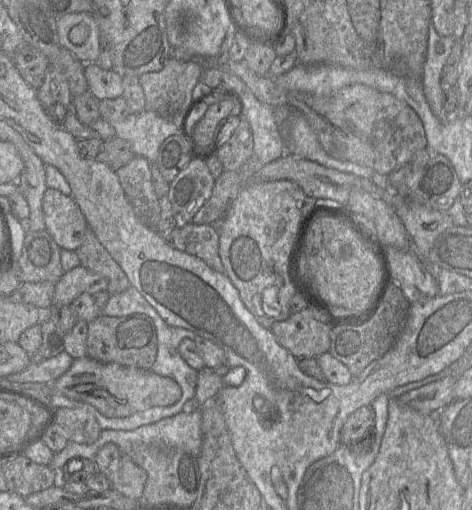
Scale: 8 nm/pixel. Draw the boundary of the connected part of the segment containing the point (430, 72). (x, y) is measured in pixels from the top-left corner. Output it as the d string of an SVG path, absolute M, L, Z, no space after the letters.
M432 19L428 28L428 46L424 63L422 83L426 100L433 114L441 121L447 122L447 113L443 108L443 91L441 74L451 53L455 38L441 36L436 31Z

